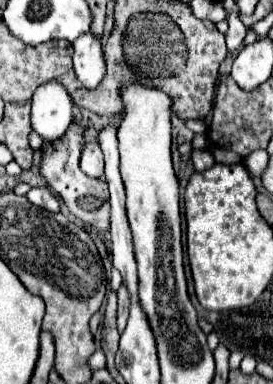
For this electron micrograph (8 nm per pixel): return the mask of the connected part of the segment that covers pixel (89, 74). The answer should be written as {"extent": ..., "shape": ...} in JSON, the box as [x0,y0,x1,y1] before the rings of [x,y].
{"extent":[73,32,107,88],"shape":[[[87,32],[87,36],[79,36],[79,40],[75,40],[73,48],[73,66],[77,78],[85,88],[97,88],[107,72],[101,38],[97,38],[93,32]]]}

